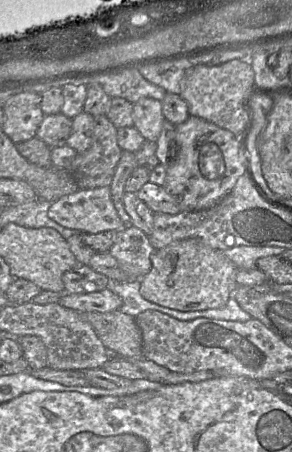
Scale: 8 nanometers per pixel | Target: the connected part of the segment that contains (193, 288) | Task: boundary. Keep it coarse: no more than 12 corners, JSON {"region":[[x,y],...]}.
{"region":[[203,240],[151,254],[148,301],[179,311],[222,308],[238,268]]}

